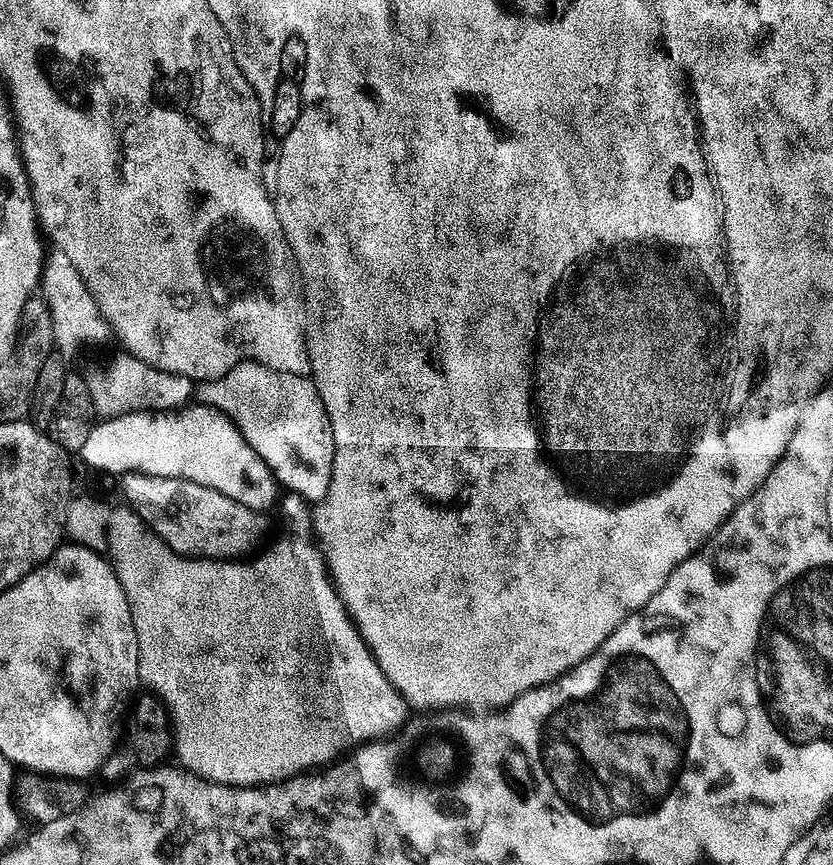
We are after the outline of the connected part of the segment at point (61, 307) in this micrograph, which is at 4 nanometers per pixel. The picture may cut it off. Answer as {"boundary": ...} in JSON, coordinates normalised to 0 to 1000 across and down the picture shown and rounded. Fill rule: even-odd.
{"boundary":[[[61,290],[53,302],[48,317],[48,340],[60,358],[61,371],[65,375],[65,400],[71,410],[82,414],[94,402],[108,397],[120,395],[130,391],[132,380],[125,365],[118,358],[112,341],[103,334],[97,318],[91,313],[88,303],[73,290]]]}

